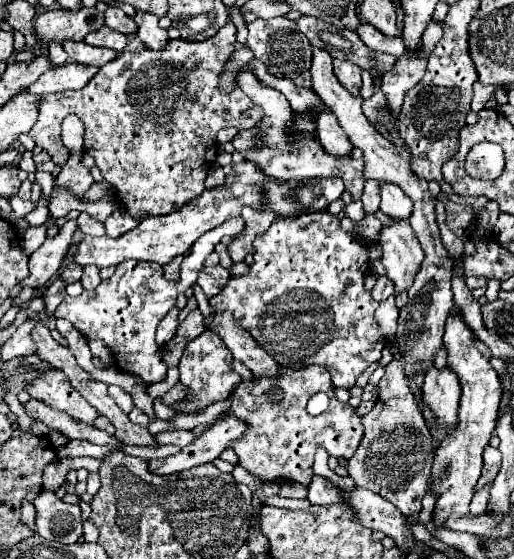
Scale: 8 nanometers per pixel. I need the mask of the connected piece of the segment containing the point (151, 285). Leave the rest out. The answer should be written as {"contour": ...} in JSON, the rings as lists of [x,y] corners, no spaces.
{"contour":[[[123,261],[115,267],[111,279],[99,283],[93,291],[83,291],[79,297],[65,297],[55,311],[55,317],[71,321],[85,337],[101,339],[113,353],[115,365],[127,373],[139,375],[147,383],[163,381],[167,367],[161,361],[161,347],[155,343],[155,329],[159,321],[175,307],[179,293],[193,283],[183,279],[167,281],[157,263]]]}

